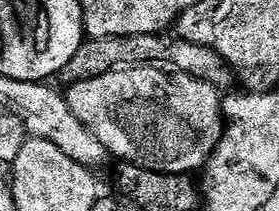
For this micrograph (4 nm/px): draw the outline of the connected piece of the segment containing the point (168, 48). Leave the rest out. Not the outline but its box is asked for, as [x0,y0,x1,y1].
[60,32,224,85]

